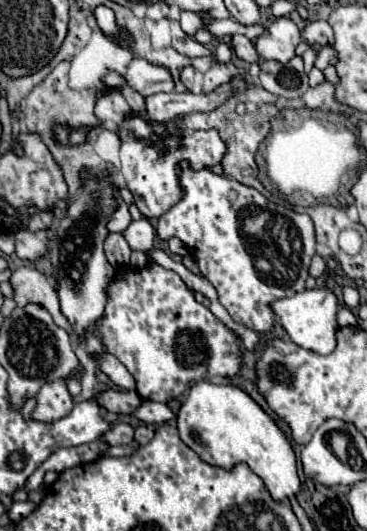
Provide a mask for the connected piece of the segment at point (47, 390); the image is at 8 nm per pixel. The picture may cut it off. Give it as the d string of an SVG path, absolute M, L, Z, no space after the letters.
M76 369L68 377L46 383L36 395L36 407L34 407L32 417L36 421L56 421L56 419L68 415L70 409L74 407L74 403L72 403L66 383L68 383L68 379L82 379L82 375L84 375L84 369Z

